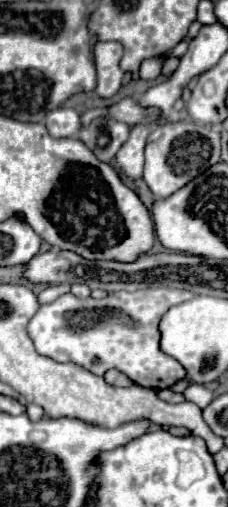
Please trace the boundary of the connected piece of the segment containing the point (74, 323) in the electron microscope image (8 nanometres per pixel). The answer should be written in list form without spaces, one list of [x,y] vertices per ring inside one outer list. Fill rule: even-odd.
[[[170,287],[132,293],[116,291],[102,299],[80,299],[72,293],[64,293],[36,311],[28,323],[28,335],[40,355],[46,355],[58,363],[76,363],[94,375],[104,375],[108,369],[118,369],[142,387],[166,389],[184,379],[186,371],[176,359],[160,351],[160,315],[164,315],[168,307],[180,305],[192,297],[192,291]],[[94,359],[100,359],[100,363],[94,363]]]

